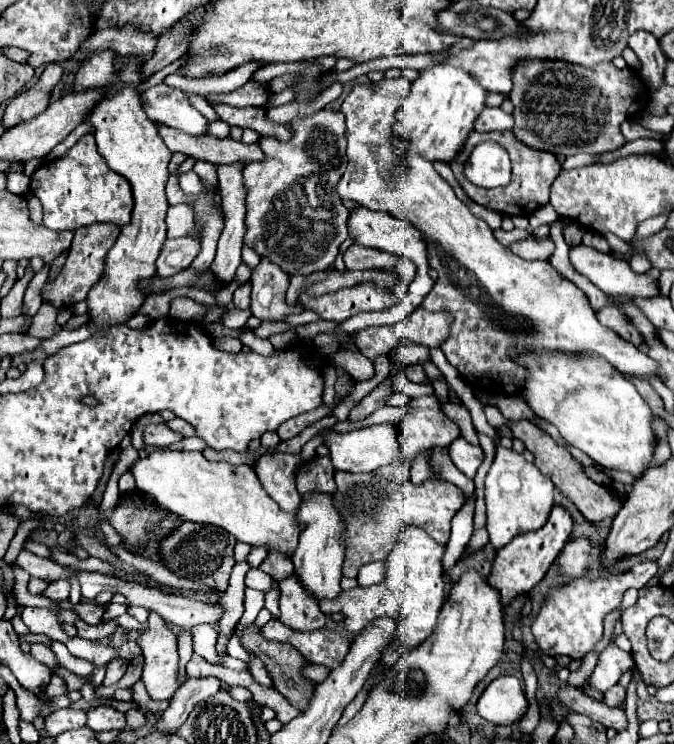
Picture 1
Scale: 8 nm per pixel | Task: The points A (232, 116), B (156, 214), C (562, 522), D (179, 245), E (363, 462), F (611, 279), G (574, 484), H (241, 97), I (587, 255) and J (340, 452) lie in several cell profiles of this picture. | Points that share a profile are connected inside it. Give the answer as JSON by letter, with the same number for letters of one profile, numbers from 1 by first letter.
{"A":1,"B":2,"C":3,"D":4,"E":5,"F":6,"G":7,"H":8,"I":6,"J":5}

